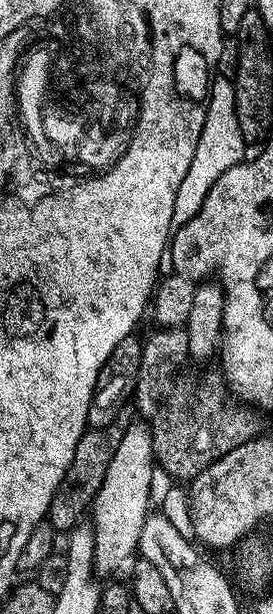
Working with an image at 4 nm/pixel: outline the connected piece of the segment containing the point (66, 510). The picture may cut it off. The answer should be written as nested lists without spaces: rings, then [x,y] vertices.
[[[113,426],[111,428],[93,428],[85,431],[83,438],[74,450],[74,458],[70,470],[62,478],[58,486],[52,505],[48,508],[47,519],[57,533],[67,534],[74,528],[81,527],[80,520],[91,509],[93,500],[106,478],[107,467],[115,454],[115,448],[122,442],[124,428]]]

